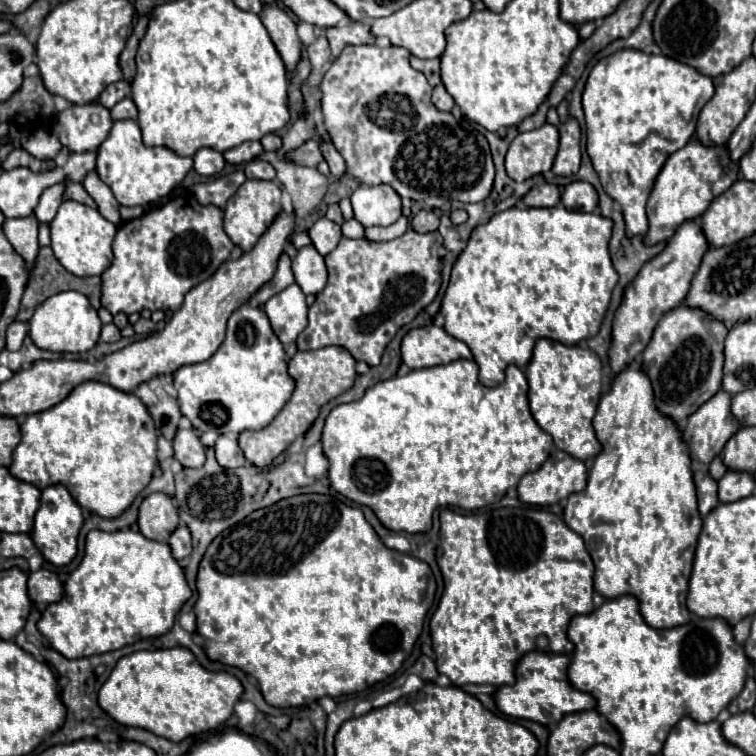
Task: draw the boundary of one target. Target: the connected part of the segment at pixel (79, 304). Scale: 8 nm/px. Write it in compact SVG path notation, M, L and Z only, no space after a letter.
M71 290L71 292L59 292L55 296L47 298L47 302L43 302L43 306L37 306L37 310L29 322L29 336L43 350L83 354L83 352L89 352L91 348L95 348L99 334L101 334L101 326L103 324L97 316L97 310L89 304L89 298L85 294Z

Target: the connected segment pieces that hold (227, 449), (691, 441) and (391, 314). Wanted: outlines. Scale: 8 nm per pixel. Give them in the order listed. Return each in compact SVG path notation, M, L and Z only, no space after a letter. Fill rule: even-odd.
M219 436L215 444L215 456L217 456L217 462L225 468L239 468L247 464L237 440L229 436Z
M719 390L709 398L683 426L683 440L689 444L691 458L709 464L739 430L737 418L731 414L731 394Z
M407 230L389 242L341 238L337 248L325 256L329 280L309 308L309 326L297 338L299 350L335 344L347 348L355 360L377 366L397 330L415 320L437 296L441 286L441 246L443 236L439 232L417 234Z

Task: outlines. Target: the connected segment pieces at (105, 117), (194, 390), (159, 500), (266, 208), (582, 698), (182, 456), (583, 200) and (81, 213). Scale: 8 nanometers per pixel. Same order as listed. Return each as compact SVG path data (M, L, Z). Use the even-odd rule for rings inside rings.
M97 102L91 104L71 104L65 112L59 112L53 124L53 132L59 142L71 152L93 152L107 138L113 120L109 110ZM97 114L99 122L93 124L91 116Z
M243 304L237 314L231 314L227 322L227 338L219 350L205 362L179 368L175 372L173 386L179 392L179 408L183 416L191 420L193 428L199 432L213 430L217 434L239 434L243 430L261 430L269 426L295 390L295 382L287 372L285 348L273 332L267 314L249 304Z
M163 492L149 494L139 508L137 524L145 538L155 542L169 542L169 536L179 526L179 514L173 500Z
M247 180L239 192L227 200L225 206L225 232L233 244L237 244L243 252L251 250L259 236L273 224L277 214L281 212L281 188L267 180Z
M529 652L517 664L517 682L513 686L501 686L495 694L499 710L511 718L527 718L543 726L555 726L563 716L595 708L595 698L587 692L575 690L567 680L569 658L565 654Z
M179 430L175 440L175 458L185 466L185 468L199 468L205 462L205 448L199 440L199 434L195 430Z
M571 182L569 186L565 186L561 204L567 210L593 212L597 208L597 190L589 182Z
M65 200L57 216L51 220L51 248L55 252L55 258L69 272L79 276L97 276L111 266L111 260L113 260L111 244L113 244L115 232L117 232L117 226L105 220L99 214L99 210L79 204L75 200Z

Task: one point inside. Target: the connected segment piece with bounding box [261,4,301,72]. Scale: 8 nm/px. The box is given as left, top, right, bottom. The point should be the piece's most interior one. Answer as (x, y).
(281, 27)

